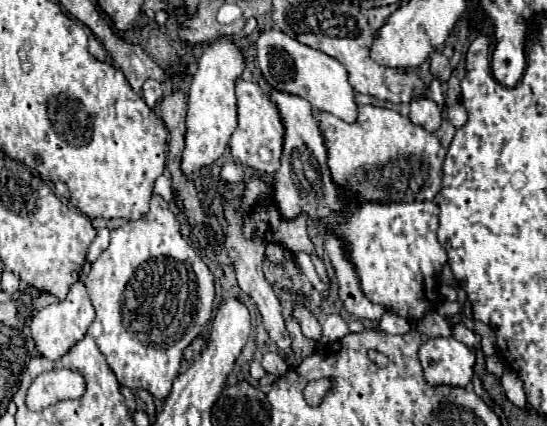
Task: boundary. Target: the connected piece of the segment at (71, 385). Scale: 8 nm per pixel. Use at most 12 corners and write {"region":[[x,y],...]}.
{"region":[[51,370],[31,384],[27,406],[43,410],[67,398],[81,398],[80,373]]}

